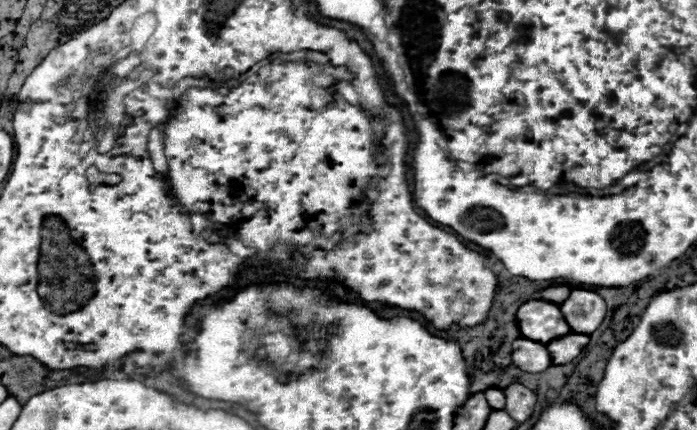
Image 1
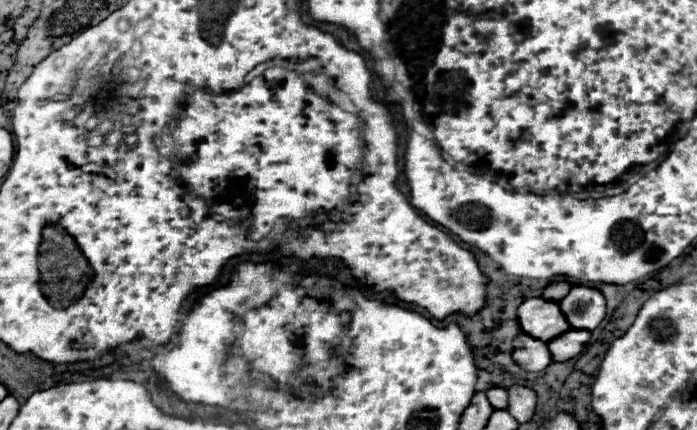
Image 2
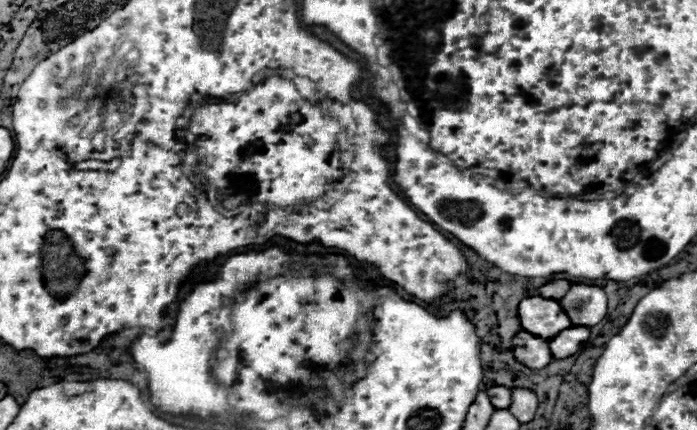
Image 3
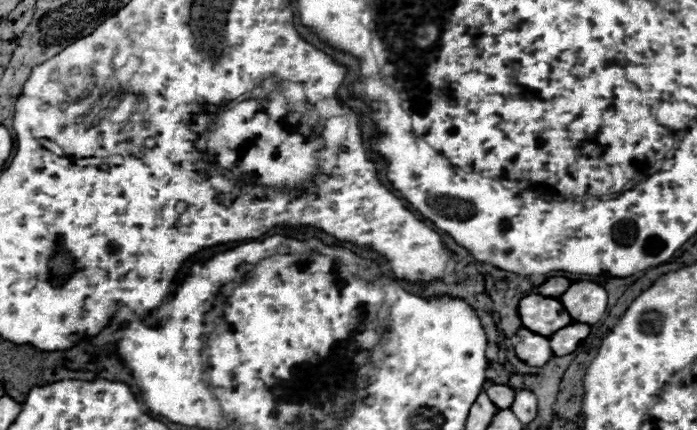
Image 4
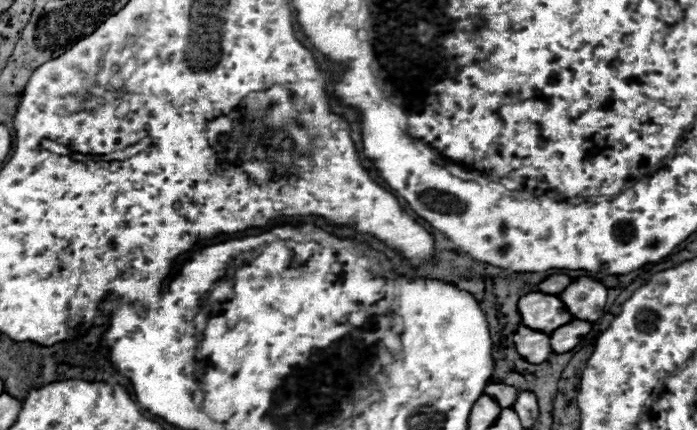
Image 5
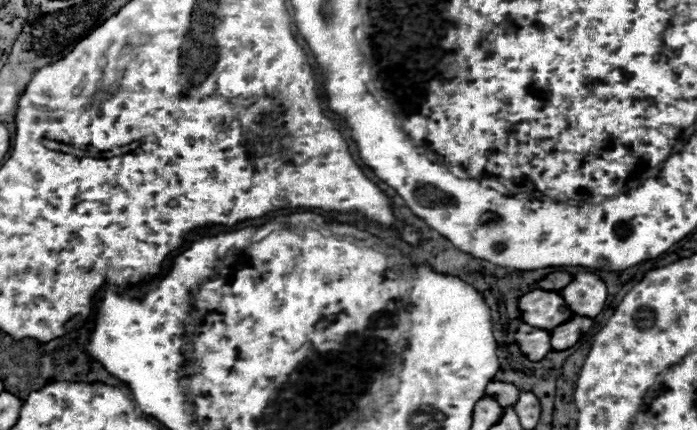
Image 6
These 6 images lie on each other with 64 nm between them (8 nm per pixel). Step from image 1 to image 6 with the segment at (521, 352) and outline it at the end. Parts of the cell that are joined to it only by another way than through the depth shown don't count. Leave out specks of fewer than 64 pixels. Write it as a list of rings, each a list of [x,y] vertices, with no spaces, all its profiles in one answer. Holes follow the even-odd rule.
[[[520,324],[514,338],[516,338],[522,354],[526,358],[530,358],[532,362],[542,360],[552,350],[548,330],[540,330],[540,328],[534,328],[534,326],[528,326],[528,324]]]

